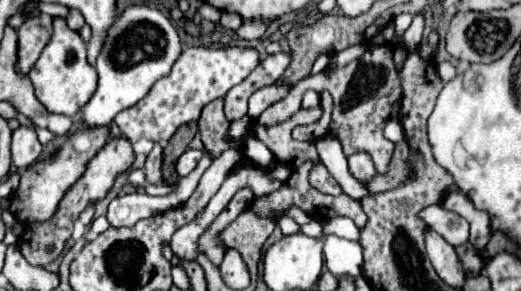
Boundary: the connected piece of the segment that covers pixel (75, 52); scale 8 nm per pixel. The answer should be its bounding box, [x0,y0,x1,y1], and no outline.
[32,17,98,117]

